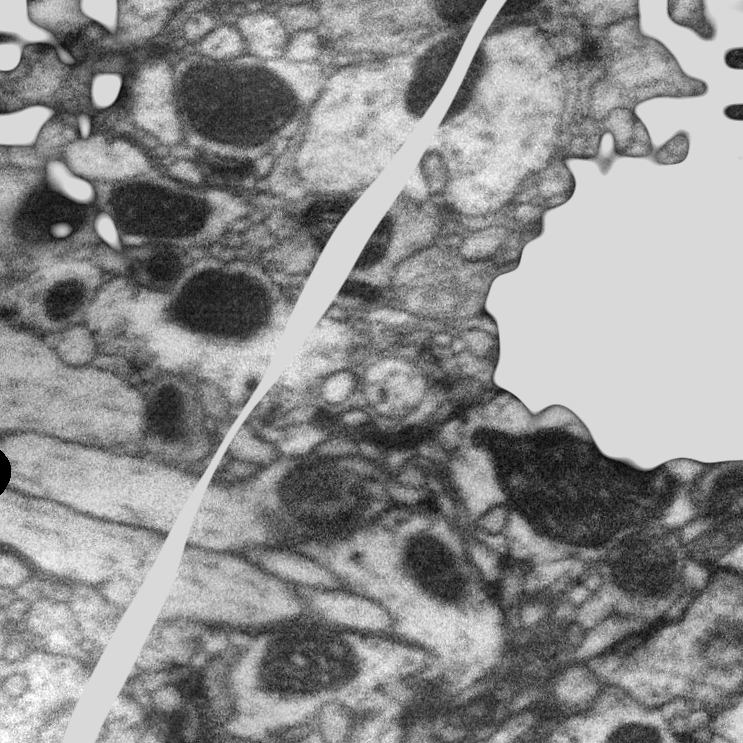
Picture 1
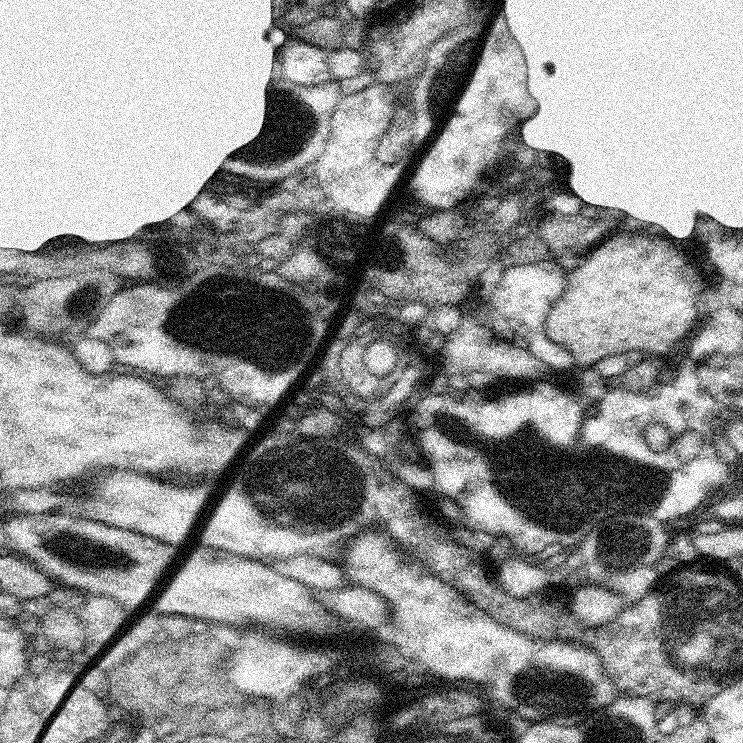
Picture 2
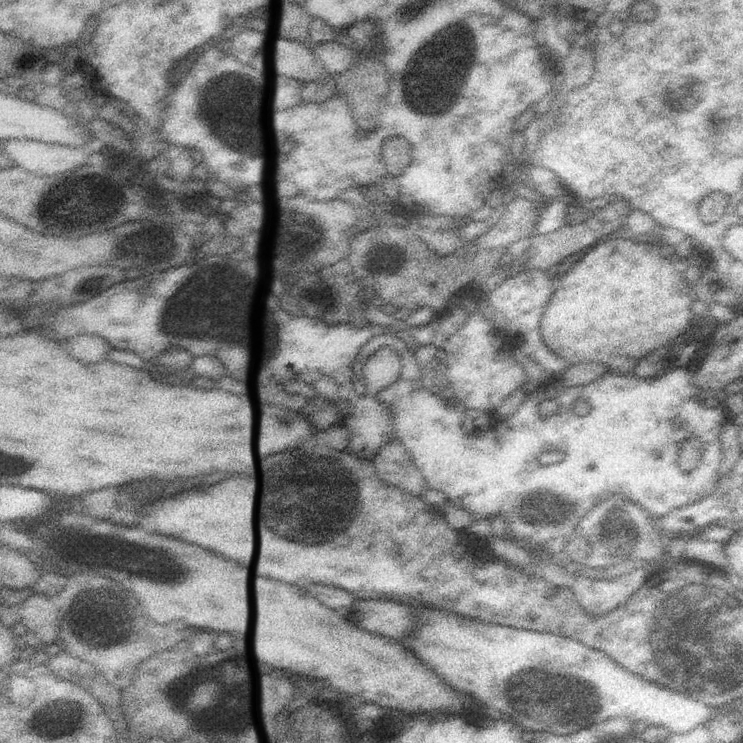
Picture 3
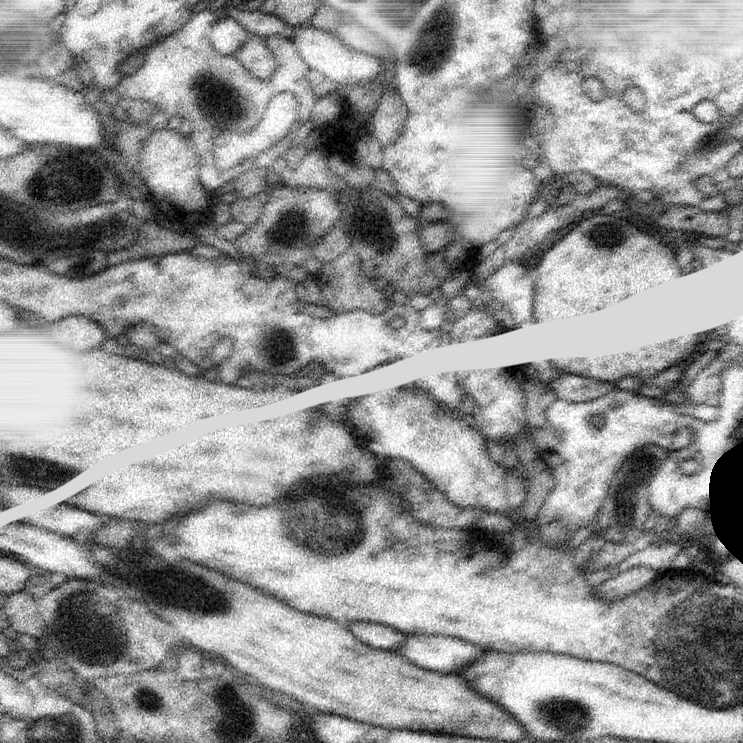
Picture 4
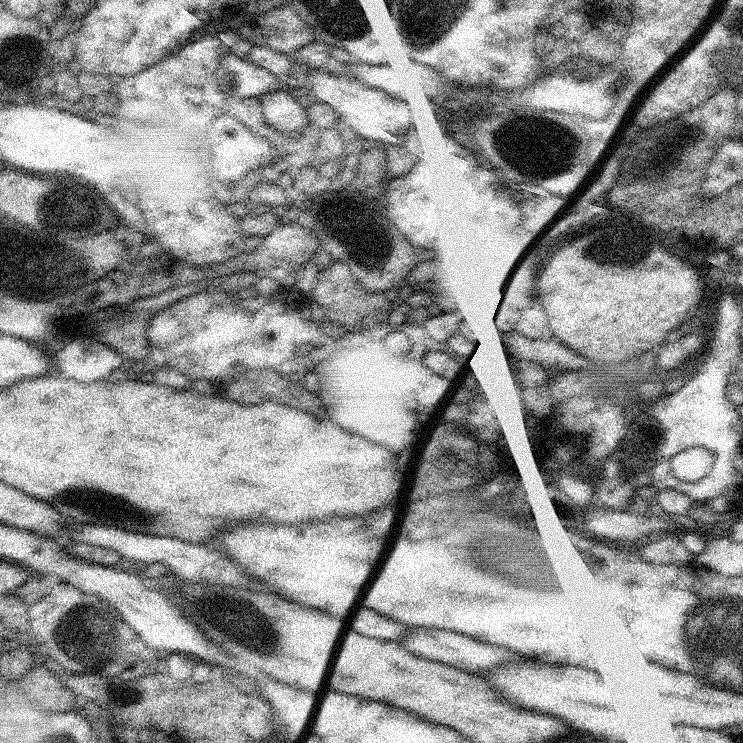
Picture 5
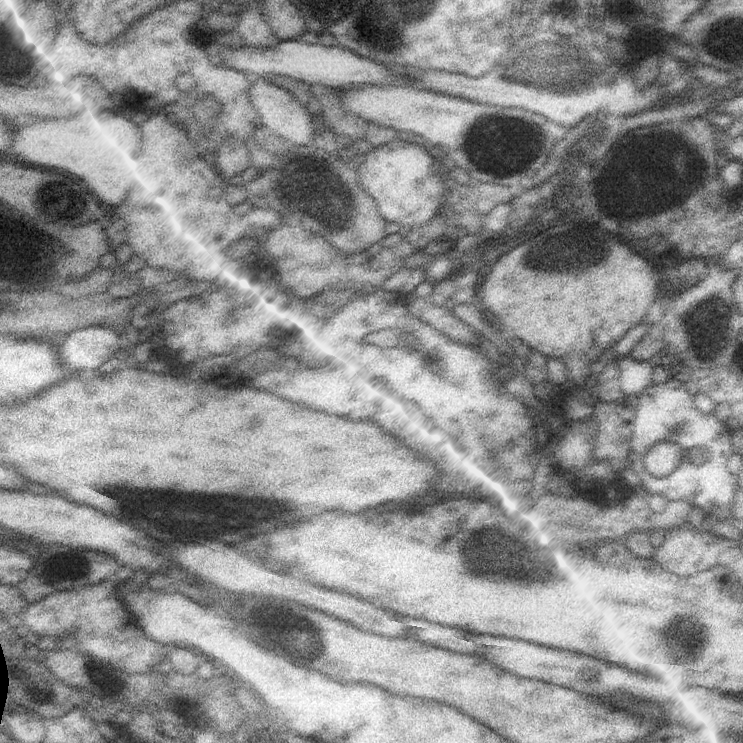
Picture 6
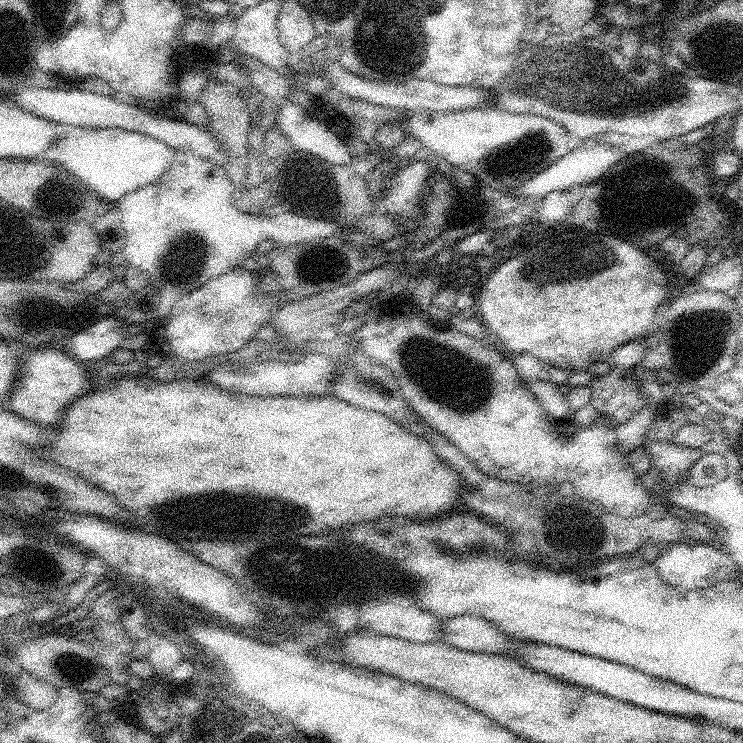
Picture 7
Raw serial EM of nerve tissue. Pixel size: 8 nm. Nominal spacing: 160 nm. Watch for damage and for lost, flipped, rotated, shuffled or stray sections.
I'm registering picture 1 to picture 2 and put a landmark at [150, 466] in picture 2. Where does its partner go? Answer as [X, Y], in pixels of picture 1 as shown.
[124, 451]

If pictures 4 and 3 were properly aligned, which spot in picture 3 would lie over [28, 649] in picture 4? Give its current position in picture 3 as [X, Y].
[31, 643]

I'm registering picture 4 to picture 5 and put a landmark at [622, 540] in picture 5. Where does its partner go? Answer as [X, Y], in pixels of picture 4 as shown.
[613, 553]

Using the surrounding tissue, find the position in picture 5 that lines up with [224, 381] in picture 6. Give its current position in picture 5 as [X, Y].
[234, 394]

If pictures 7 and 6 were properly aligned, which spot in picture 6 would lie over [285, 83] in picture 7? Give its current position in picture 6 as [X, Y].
[270, 74]

